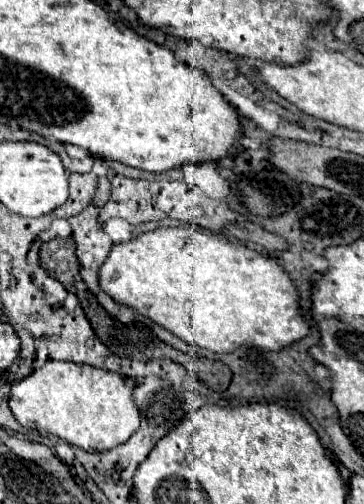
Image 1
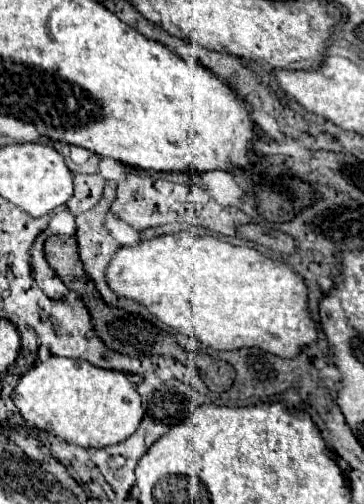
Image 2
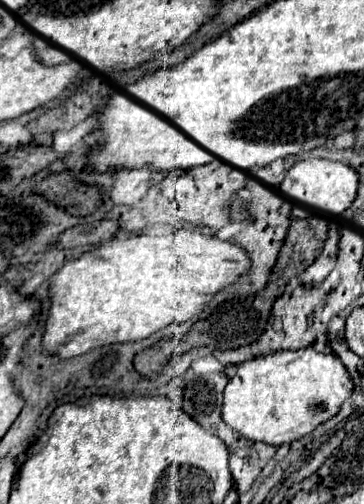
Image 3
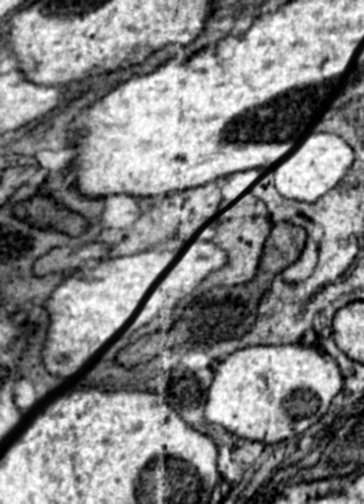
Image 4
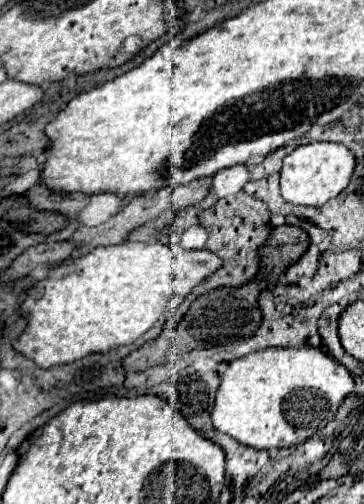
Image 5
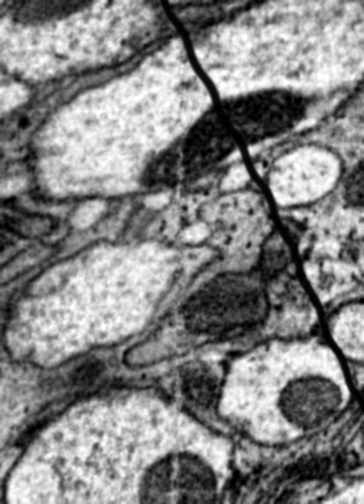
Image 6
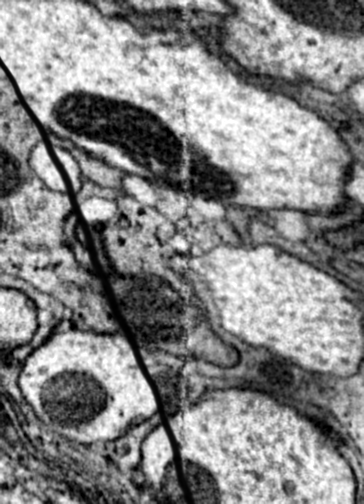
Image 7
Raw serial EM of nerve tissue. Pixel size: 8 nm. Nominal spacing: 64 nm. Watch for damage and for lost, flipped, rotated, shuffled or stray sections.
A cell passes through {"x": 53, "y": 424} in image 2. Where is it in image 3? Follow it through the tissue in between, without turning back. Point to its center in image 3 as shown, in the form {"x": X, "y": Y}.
{"x": 278, "y": 399}

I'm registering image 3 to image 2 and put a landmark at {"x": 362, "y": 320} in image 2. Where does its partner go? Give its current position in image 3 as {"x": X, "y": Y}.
{"x": 3, "y": 316}

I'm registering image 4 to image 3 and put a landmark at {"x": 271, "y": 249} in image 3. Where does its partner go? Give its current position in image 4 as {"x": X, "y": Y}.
{"x": 259, "y": 251}

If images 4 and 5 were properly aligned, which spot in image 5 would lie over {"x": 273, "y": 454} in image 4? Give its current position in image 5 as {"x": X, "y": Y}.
{"x": 281, "y": 461}

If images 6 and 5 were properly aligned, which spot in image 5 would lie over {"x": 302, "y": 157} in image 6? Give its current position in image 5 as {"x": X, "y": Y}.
{"x": 310, "y": 153}

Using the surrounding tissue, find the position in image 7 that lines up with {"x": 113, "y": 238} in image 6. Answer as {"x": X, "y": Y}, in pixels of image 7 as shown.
{"x": 251, "y": 243}

